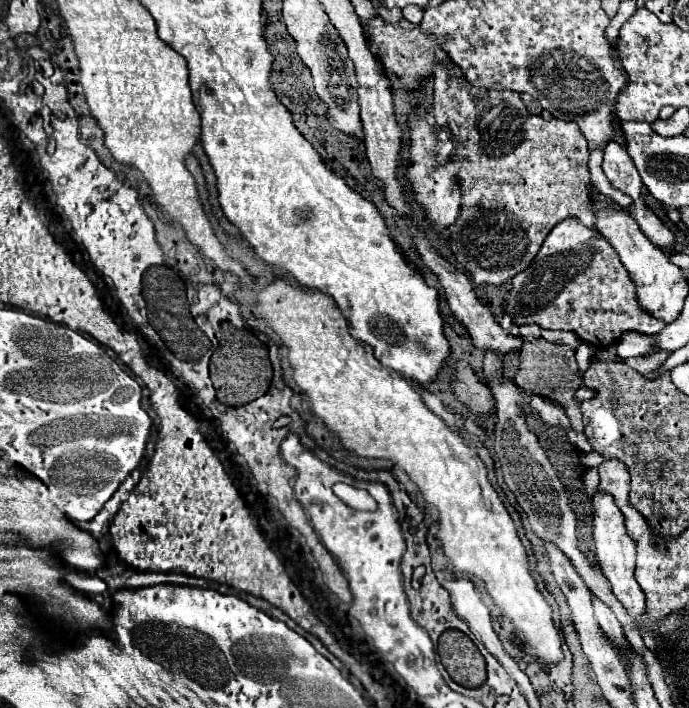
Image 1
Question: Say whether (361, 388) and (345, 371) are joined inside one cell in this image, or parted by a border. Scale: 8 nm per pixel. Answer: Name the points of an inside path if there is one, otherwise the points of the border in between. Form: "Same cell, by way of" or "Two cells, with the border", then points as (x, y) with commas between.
Same cell, by way of (352, 380)

